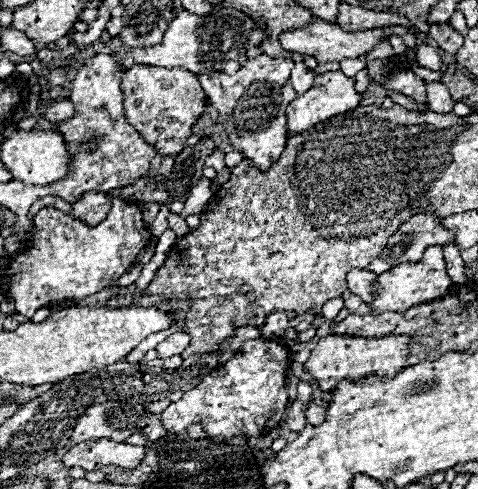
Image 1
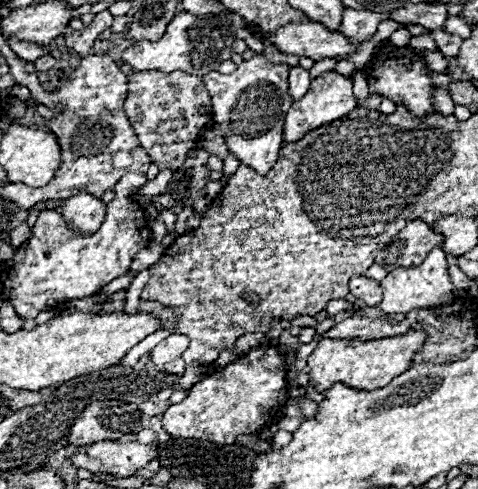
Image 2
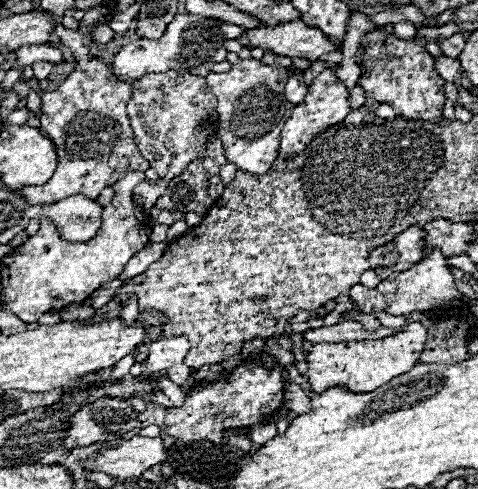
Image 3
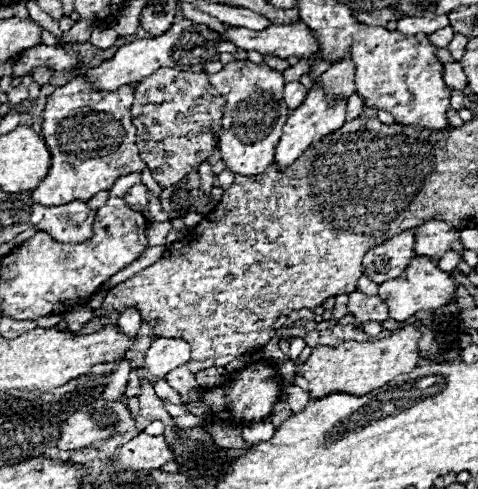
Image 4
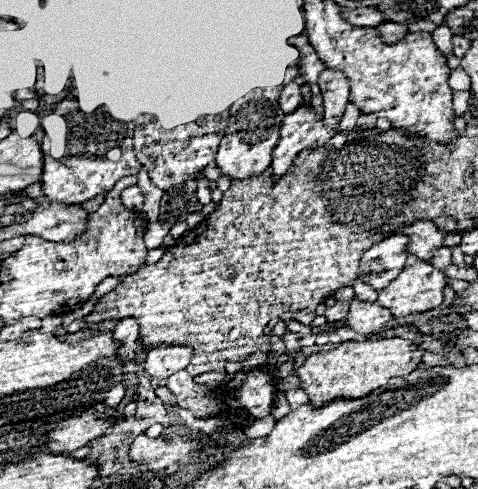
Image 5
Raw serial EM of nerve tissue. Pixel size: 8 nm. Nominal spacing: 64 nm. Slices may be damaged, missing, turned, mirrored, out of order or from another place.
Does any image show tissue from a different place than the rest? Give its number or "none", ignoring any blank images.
none

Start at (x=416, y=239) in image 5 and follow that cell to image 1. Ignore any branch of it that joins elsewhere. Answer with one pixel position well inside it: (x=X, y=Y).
(x=469, y=227)

